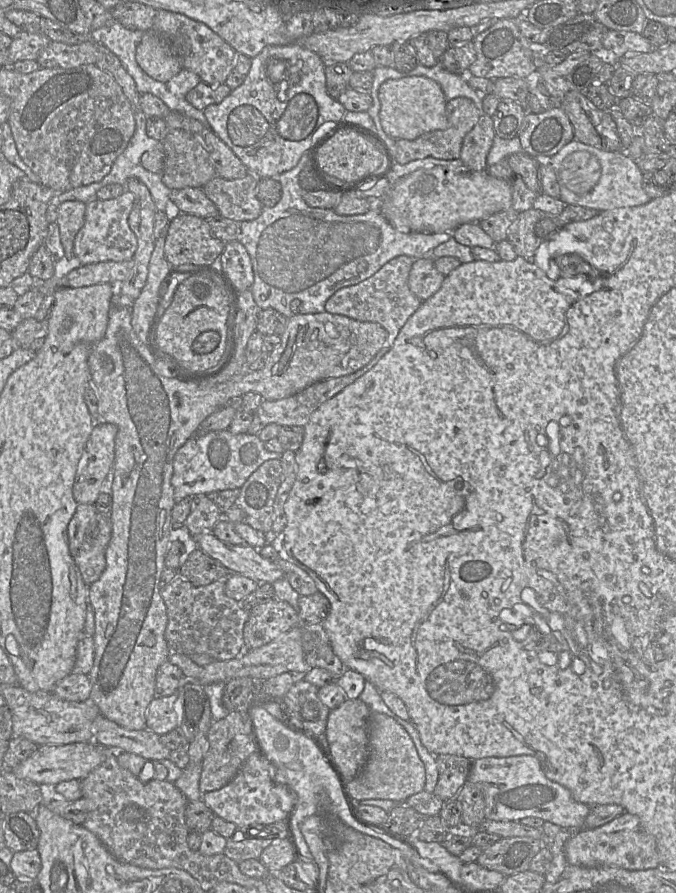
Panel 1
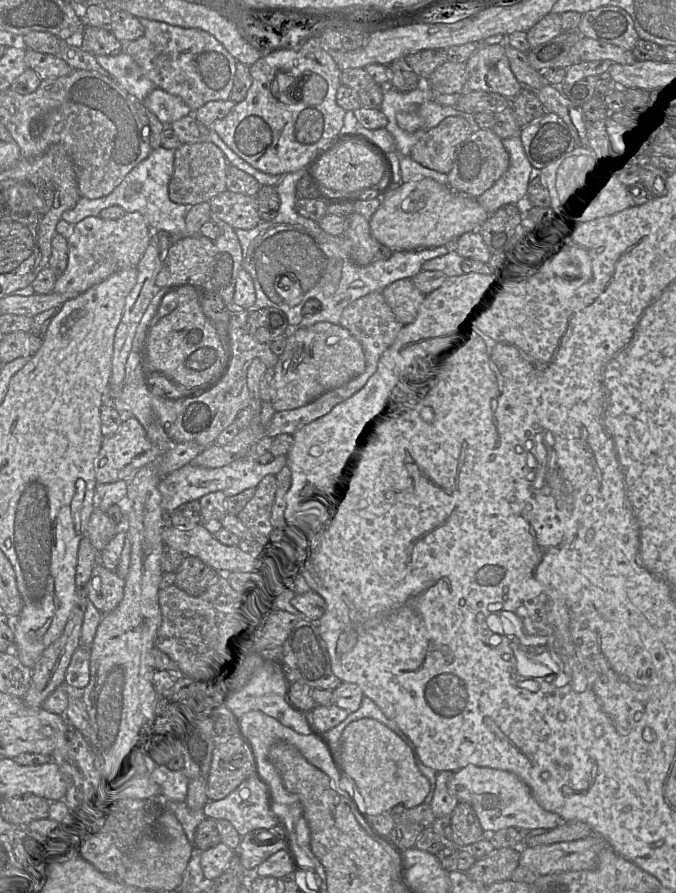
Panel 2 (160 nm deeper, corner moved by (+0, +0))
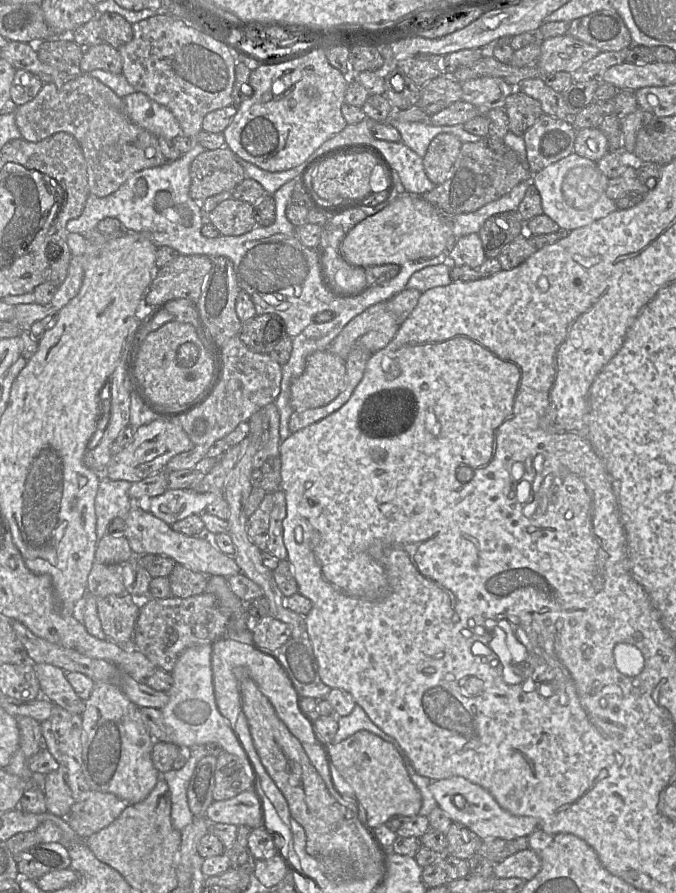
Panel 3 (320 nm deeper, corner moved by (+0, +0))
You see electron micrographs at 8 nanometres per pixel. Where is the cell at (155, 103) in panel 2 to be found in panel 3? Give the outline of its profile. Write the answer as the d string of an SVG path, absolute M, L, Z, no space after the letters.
M136 91L123 100L129 119L154 136L172 140L182 134L179 122L172 112L146 94Z

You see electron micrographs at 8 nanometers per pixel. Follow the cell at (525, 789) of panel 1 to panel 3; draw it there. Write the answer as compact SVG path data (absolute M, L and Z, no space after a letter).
M459 776L433 781L429 790L437 805L447 814L452 822L459 823L481 840L496 838L515 840L528 837L538 828L538 821L533 817L515 816L499 806L493 796L484 788Z

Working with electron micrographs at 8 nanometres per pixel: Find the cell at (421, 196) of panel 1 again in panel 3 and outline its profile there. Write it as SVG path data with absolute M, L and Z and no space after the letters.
M405 192L378 213L366 217L355 225L345 235L339 251L349 264L364 269L383 264L397 264L401 266L406 262L426 260L446 254L455 241L451 217L443 214L424 197Z

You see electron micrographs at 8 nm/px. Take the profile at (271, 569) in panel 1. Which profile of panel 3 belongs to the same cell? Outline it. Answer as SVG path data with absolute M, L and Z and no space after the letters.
M133 506L124 520L125 530L123 535L127 538L135 557L147 554L166 556L175 563L208 577L219 575L228 579L241 573L234 557L221 552L210 537L187 536L176 532L172 530L170 525L138 506Z

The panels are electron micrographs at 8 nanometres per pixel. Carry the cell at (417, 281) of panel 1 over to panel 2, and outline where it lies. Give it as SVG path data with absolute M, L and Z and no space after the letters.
M410 278L397 280L382 291L387 304L392 309L396 319L403 326L411 323L423 302L423 295Z

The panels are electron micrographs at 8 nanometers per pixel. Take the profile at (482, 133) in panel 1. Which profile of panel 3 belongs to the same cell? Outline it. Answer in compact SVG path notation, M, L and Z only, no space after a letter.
M482 138L463 143L451 176L422 197L446 216L456 216L478 210L509 193L523 181L531 182L532 175L529 167L521 163L510 147L506 146L506 151L493 151L487 145L486 138Z

